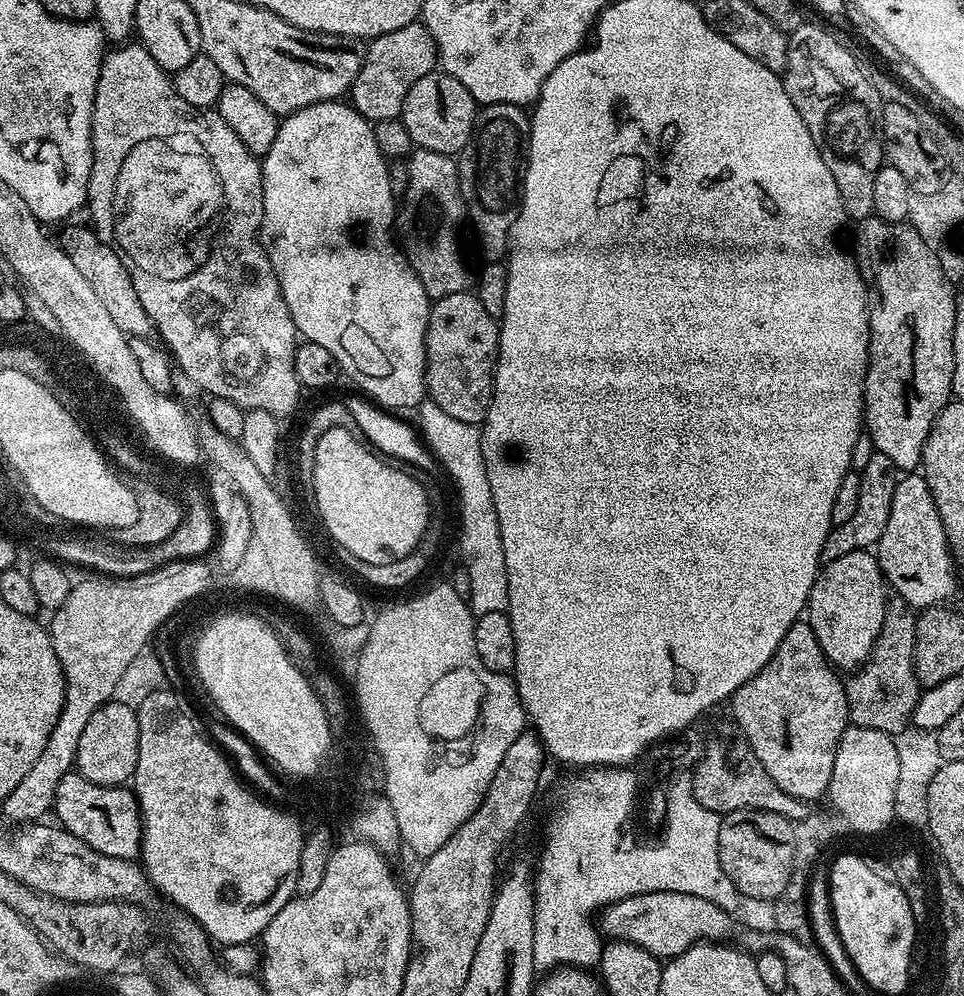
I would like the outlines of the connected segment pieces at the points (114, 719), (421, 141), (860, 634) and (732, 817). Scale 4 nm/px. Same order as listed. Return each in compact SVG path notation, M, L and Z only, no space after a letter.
M120 698L109 700L98 710L94 710L94 714L90 714L90 722L86 722L82 738L78 738L75 771L98 786L119 788L127 785L136 774L139 737L136 708L123 704Z
M437 70L426 74L426 78L418 78L418 82L410 86L410 94L406 94L399 119L403 121L416 148L455 157L468 145L472 128L476 125L477 111L478 105L470 90L466 90L466 86L458 82L458 78L446 71Z
M871 551L841 552L827 561L816 573L816 581L808 595L806 622L814 630L824 657L837 670L855 670L872 653L874 642L882 630L886 607L886 581Z
M747 808L723 813L718 830L718 858L741 897L772 902L786 890L794 871L795 828L795 823L782 814L766 810Z

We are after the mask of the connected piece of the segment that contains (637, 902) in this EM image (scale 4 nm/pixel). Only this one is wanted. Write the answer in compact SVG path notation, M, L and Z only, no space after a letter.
M639 892L603 909L605 937L619 938L645 948L657 958L681 956L687 948L701 942L728 942L736 932L729 913L715 900L677 892Z

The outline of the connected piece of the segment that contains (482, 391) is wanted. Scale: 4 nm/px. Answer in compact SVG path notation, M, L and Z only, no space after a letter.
M471 291L443 296L428 309L426 330L426 366L424 387L427 399L433 400L446 414L458 418L458 422L483 425L492 401L492 378L496 370L496 353L500 351L500 325L497 317L486 314L482 302Z

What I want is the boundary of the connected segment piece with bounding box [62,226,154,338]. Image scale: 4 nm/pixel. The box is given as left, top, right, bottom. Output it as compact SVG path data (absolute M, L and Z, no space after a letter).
M91 227L66 229L62 247L82 278L90 282L94 295L100 299L102 306L106 306L106 311L110 313L110 318L114 318L114 326L118 326L118 330L122 330L129 338L153 335L152 319L150 314L146 314L146 306L142 306L142 298L138 298L138 290L134 290L134 278L130 278L130 270Z

